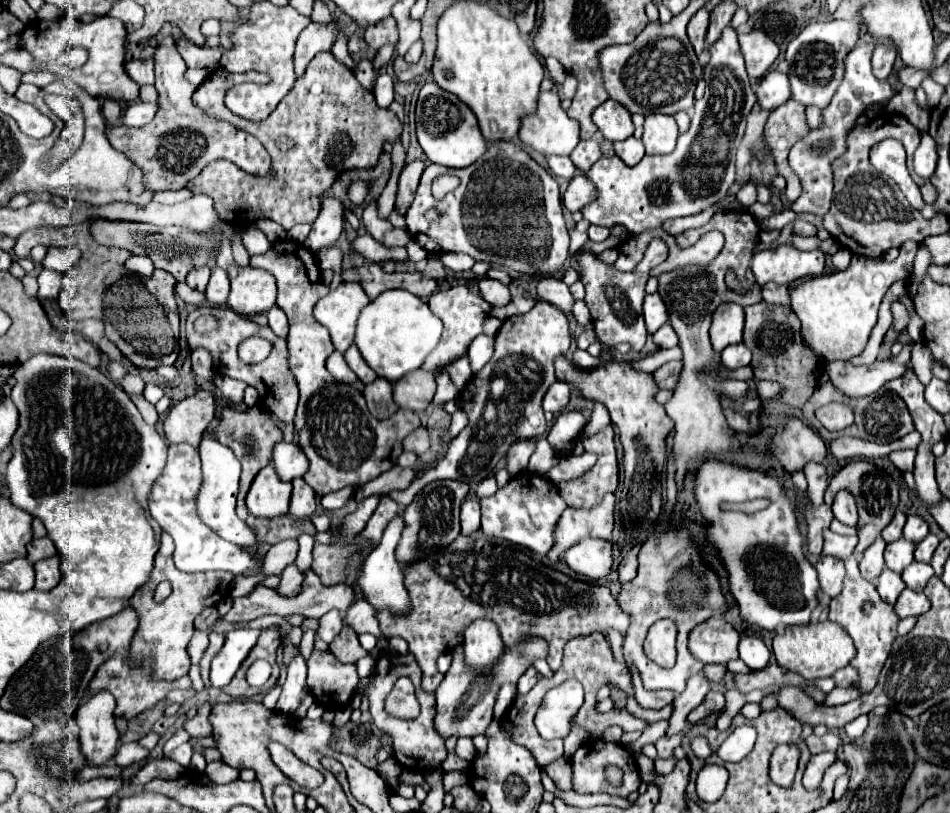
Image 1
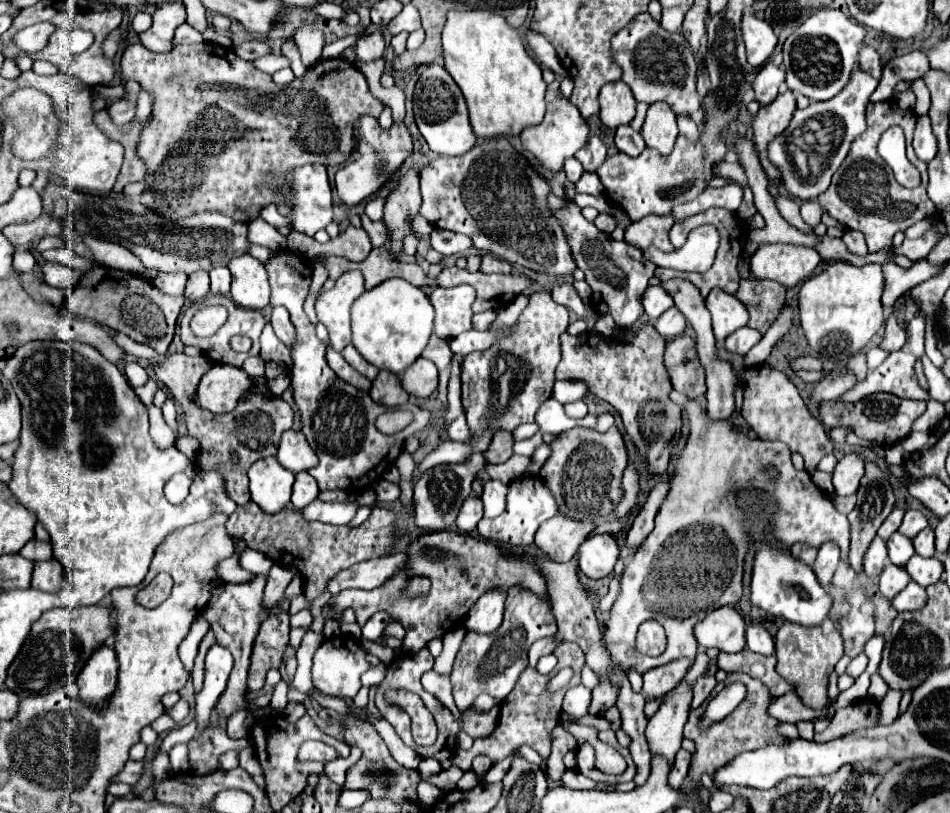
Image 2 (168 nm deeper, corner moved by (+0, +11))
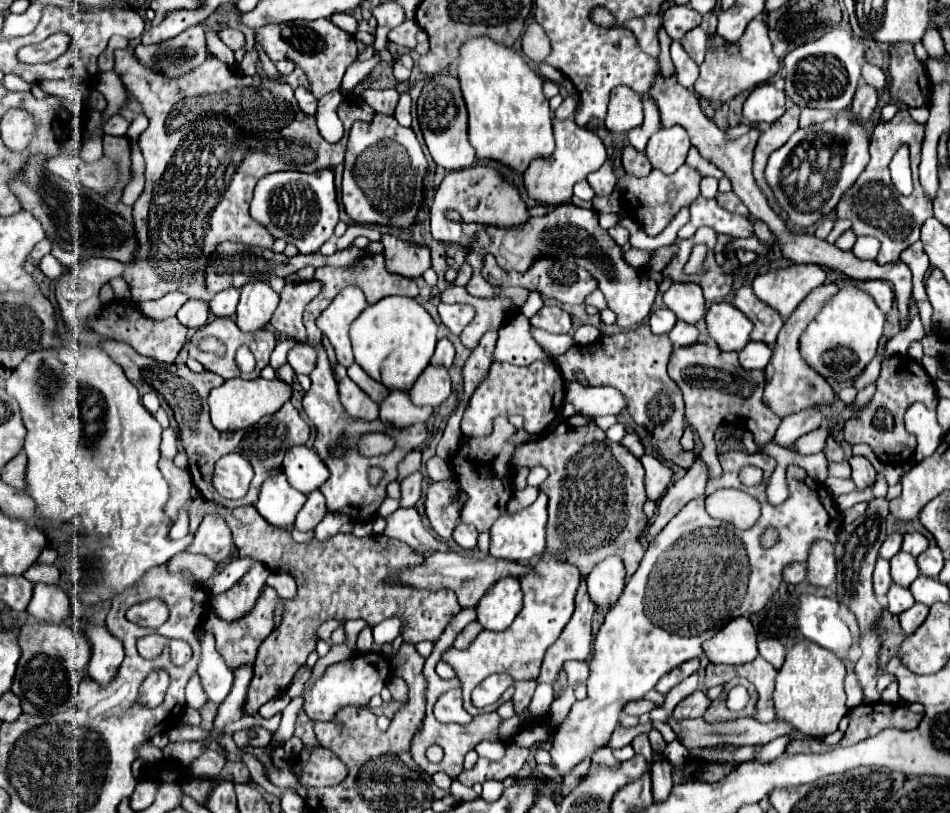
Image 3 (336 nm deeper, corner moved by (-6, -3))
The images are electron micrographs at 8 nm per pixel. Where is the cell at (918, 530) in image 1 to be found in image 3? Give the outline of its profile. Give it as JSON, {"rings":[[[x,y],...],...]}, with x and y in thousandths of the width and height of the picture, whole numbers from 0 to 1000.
{"rings":[[[952,656],[949,661],[949,678],[958,680],[960,685],[966,685],[971,678],[977,675],[977,663],[968,656]]]}

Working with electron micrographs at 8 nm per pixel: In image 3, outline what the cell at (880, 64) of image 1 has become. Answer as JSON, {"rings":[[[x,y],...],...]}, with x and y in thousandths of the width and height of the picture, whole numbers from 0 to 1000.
{"rings":[[[905,105],[901,117],[899,117],[899,124],[895,129],[895,139],[899,141],[899,146],[903,149],[912,149],[920,134],[922,134],[922,124],[924,124],[924,117],[922,117],[922,109],[916,107],[916,105]]]}

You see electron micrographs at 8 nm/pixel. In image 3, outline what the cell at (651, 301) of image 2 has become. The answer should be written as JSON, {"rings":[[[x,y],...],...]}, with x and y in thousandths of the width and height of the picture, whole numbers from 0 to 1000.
{"rings":[[[701,378],[691,380],[691,383],[684,387],[684,395],[682,395],[686,410],[691,410],[691,412],[703,410],[703,407],[709,402],[709,397],[712,397],[712,387],[709,387],[705,380],[701,380]]]}

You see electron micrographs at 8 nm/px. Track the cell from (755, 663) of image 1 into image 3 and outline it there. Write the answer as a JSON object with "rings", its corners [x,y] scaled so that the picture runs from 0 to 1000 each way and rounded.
{"rings":[[[804,786],[798,791],[798,801],[800,808],[804,808],[808,815],[813,815],[817,823],[823,820],[825,808],[827,808],[827,798],[819,786]]]}

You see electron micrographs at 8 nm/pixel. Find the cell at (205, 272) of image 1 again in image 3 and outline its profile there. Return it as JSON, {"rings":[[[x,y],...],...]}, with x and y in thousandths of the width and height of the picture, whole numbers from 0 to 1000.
{"rings":[[[208,368],[196,370],[196,375],[187,383],[187,395],[198,405],[211,405],[219,395],[219,375]]]}

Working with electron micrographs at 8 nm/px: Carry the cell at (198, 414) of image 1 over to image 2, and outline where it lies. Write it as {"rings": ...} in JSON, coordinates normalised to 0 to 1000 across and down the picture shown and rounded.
{"rings":[[[227,446],[215,459],[208,474],[208,498],[223,508],[244,506],[251,491],[263,481],[263,474],[265,471],[255,454]]]}

